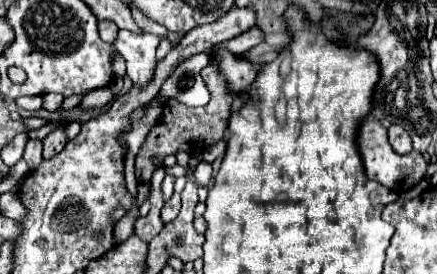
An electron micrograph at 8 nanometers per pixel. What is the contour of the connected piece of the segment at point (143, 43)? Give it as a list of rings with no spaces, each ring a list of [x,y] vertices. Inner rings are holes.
[[[120,30],[118,32],[118,38],[116,38],[114,46],[120,52],[120,56],[126,60],[126,74],[132,80],[134,88],[144,88],[152,82],[154,70],[156,70],[156,48],[162,42],[162,38],[168,38],[168,34],[156,36],[156,34],[134,34],[130,30]]]

